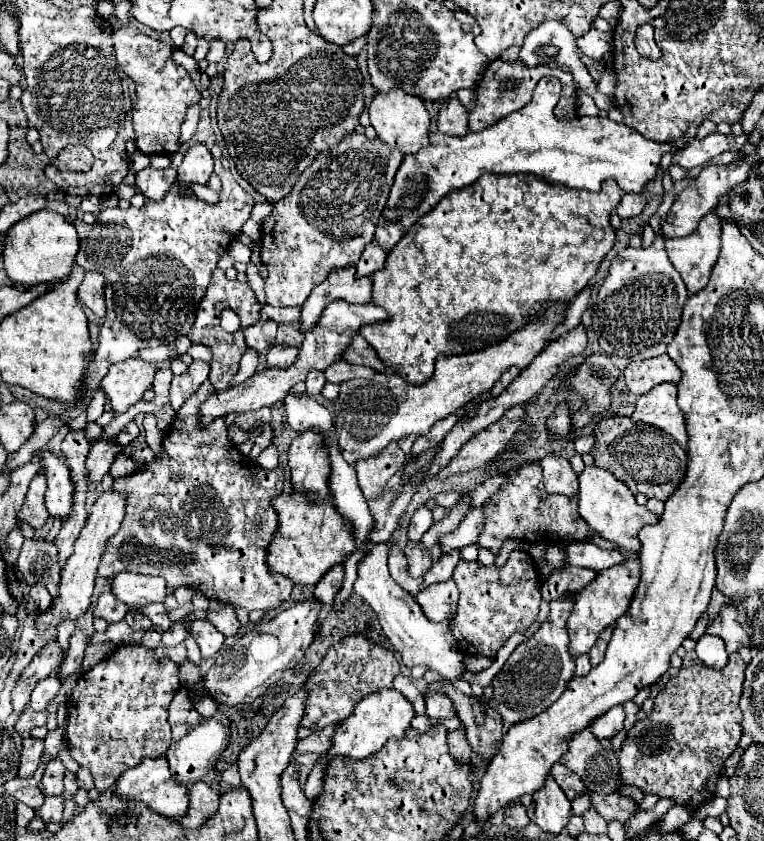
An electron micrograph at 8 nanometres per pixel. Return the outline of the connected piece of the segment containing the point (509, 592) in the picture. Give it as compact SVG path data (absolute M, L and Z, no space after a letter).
M518 548L510 552L510 558L502 568L460 560L452 580L460 590L460 600L456 616L450 622L450 630L458 642L459 650L464 653L473 651L479 656L494 657L498 648L502 648L516 630L528 630L538 618L542 602L542 578L538 576L534 558L526 550Z

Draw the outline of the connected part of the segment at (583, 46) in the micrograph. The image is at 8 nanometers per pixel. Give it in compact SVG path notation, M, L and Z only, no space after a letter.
M590 30L588 34L584 34L582 38L578 38L578 48L590 56L590 58L596 58L596 60L602 60L602 56L606 52L610 52L610 40L612 40L612 32L598 32L598 30Z

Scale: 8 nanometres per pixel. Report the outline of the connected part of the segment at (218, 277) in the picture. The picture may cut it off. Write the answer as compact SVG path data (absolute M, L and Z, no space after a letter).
M216 268L212 272L212 280L208 284L208 290L206 290L206 296L200 300L200 306L198 306L198 312L196 312L196 322L192 326L192 330L188 332L188 338L192 342L200 342L200 344L206 344L214 358L210 362L210 382L222 390L222 388L230 388L230 380L232 376L238 372L238 362L240 362L240 356L244 354L246 350L246 342L244 342L244 334L242 330L238 330L236 334L228 334L220 328L220 312L224 308L232 308L234 312L238 312L240 316L240 322L242 322L242 328L246 326L252 326L260 320L260 304L254 296L254 290L248 290L248 284L240 282L240 280L228 280L224 276L224 270Z

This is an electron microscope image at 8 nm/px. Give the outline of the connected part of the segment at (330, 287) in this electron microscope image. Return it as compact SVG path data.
M336 268L330 276L312 288L306 304L302 306L302 330L310 330L326 304L334 300L346 300L350 304L368 304L372 298L372 280L370 276L358 278L356 268Z

